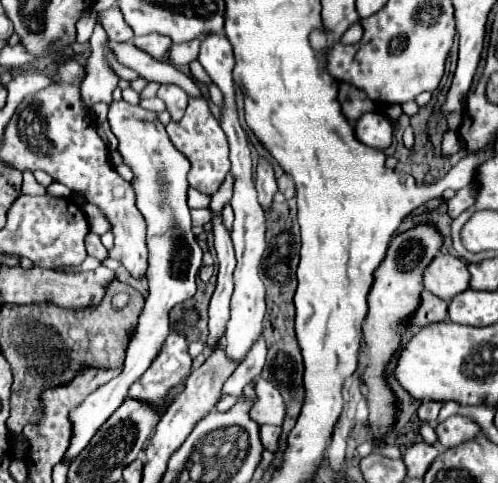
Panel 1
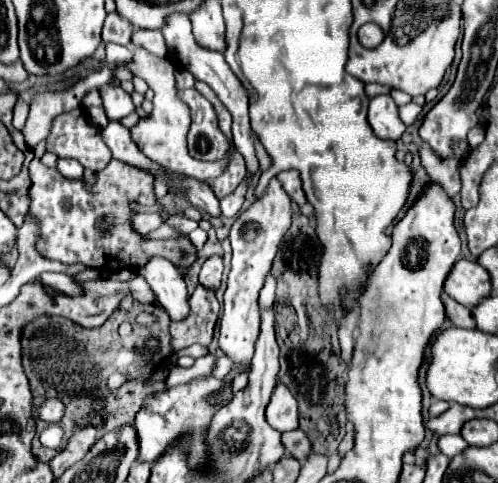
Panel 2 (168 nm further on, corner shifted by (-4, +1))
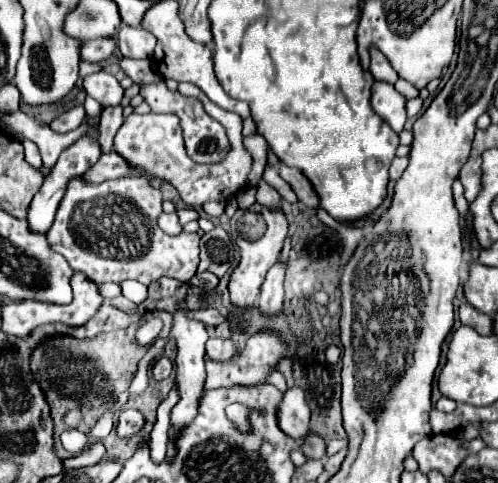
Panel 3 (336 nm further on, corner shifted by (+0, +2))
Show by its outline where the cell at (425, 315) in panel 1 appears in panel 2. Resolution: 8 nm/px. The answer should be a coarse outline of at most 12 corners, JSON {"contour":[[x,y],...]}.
{"contour":[[441,294],[447,320],[459,328],[475,328],[463,304]]}

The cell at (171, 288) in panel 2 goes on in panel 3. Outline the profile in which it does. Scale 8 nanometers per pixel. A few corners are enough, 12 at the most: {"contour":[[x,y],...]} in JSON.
{"contour":[[177,303],[171,339],[177,341],[179,403],[171,409],[165,463],[175,439],[195,419],[205,391],[201,321]]}

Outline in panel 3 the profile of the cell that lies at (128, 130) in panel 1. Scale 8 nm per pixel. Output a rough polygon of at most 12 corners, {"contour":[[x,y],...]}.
{"contour":[[107,71],[87,75],[83,89],[95,101],[119,105],[123,89]]}

